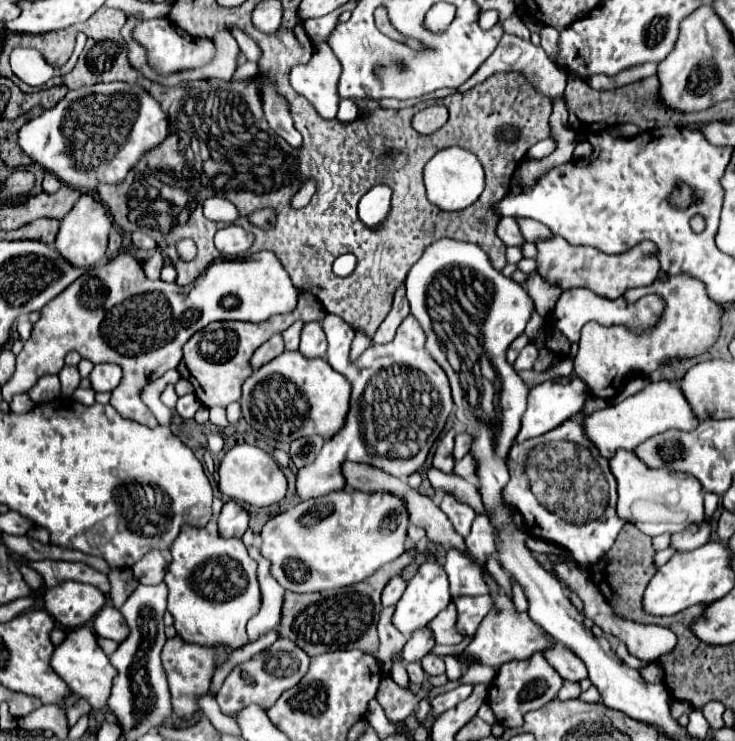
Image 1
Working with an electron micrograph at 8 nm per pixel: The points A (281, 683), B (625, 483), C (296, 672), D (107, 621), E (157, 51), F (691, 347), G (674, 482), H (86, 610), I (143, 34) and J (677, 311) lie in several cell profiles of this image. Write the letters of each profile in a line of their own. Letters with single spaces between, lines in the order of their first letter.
A C
B G
D
E I
F J
H

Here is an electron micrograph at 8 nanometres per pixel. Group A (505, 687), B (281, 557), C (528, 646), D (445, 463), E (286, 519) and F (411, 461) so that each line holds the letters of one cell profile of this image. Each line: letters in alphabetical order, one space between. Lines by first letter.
A
B E
C
D
F

